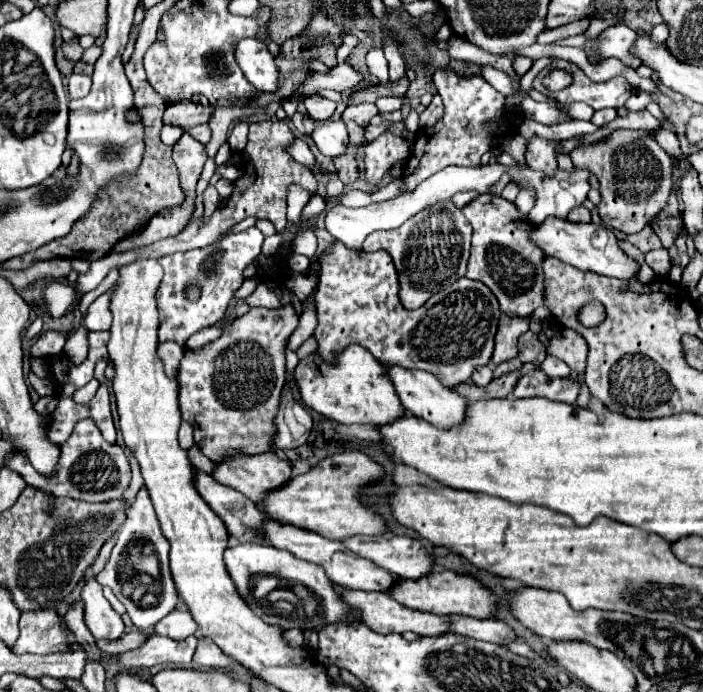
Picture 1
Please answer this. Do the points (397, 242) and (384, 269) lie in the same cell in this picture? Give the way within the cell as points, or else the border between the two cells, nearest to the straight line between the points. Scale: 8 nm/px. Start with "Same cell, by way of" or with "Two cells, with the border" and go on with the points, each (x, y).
Two cells, with the border (363, 249), (364, 252), (375, 252), (382, 249), (392, 257), (400, 285), (400, 302), (404, 308), (410, 310), (418, 309), (432, 296)

